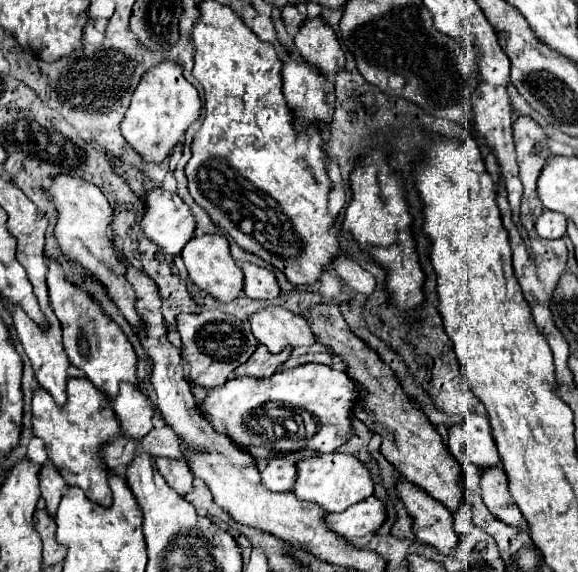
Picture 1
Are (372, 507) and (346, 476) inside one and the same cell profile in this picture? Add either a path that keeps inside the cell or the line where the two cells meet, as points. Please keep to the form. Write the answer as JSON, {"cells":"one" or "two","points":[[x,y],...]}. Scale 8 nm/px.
{"cells":"two","points":[[328,513],[345,512],[349,506],[358,504],[374,495]]}

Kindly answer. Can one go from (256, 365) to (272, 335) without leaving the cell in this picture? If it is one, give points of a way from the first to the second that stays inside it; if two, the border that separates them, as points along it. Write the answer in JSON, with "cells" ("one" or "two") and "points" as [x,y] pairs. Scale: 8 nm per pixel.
{"cells":"two","points":[[258,343],[266,346],[271,354],[280,354],[288,347],[292,349]]}

